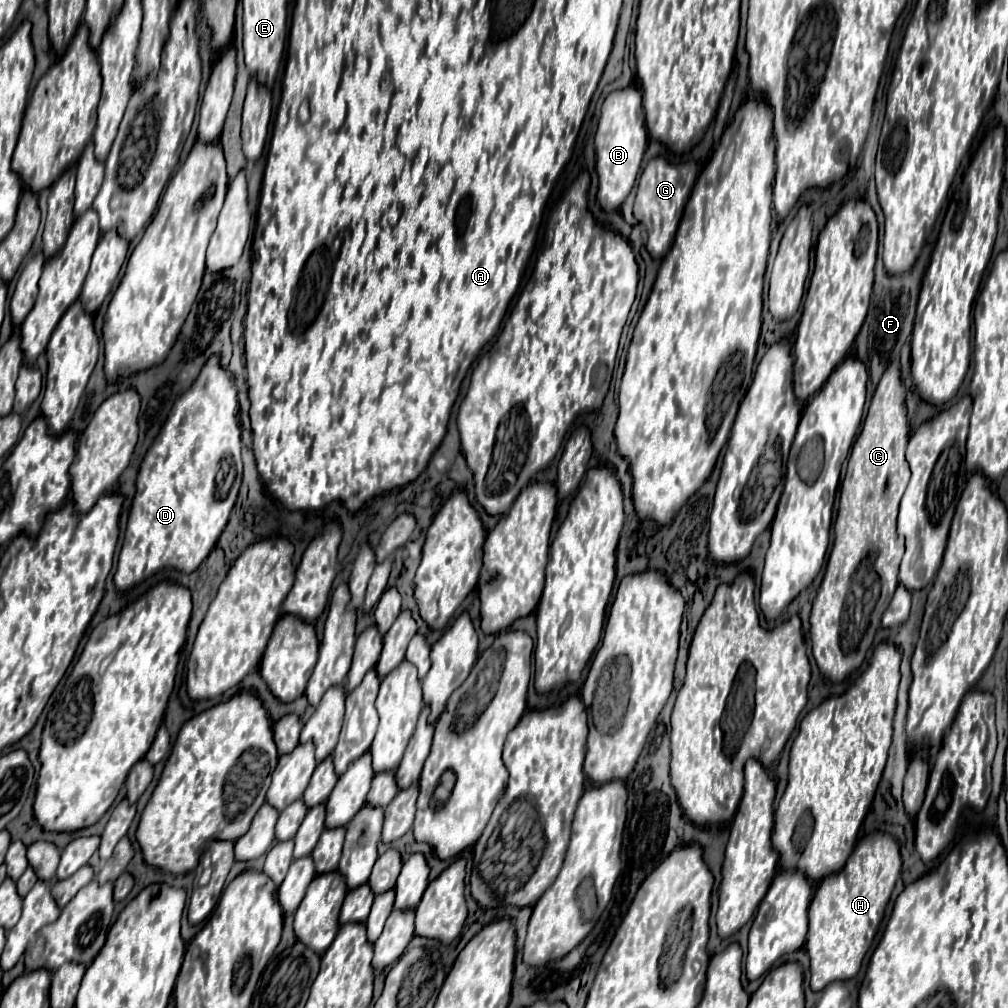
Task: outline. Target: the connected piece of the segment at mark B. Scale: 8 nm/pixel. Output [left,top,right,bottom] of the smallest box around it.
[595,85,647,211]

